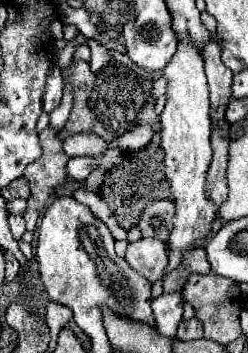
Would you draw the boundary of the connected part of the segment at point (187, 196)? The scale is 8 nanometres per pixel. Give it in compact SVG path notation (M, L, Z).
M178 41L178 51L174 53L162 75L166 79L166 107L160 115L160 133L166 161L166 177L172 185L176 205L174 229L170 233L168 249L186 251L196 243L196 239L210 233L214 221L214 205L204 195L206 171L210 167L212 149L208 119L208 83L198 47L190 45L190 41Z

